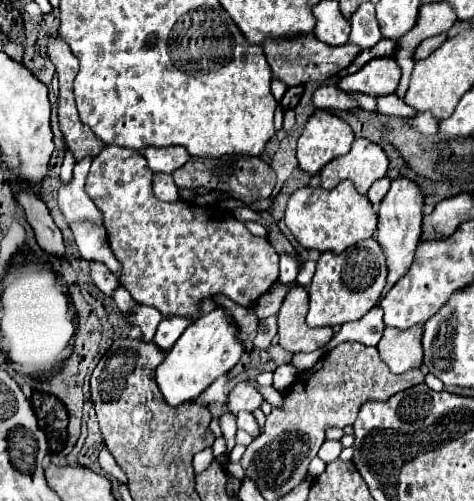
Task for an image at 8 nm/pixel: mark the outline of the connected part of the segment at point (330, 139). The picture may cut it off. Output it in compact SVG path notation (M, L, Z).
M315 109L307 119L297 145L299 167L311 175L319 173L331 159L351 149L353 129L327 109Z

